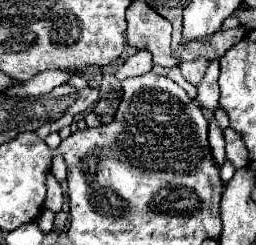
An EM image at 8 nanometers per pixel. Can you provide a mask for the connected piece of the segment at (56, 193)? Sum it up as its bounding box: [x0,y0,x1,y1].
[45,166,63,212]

